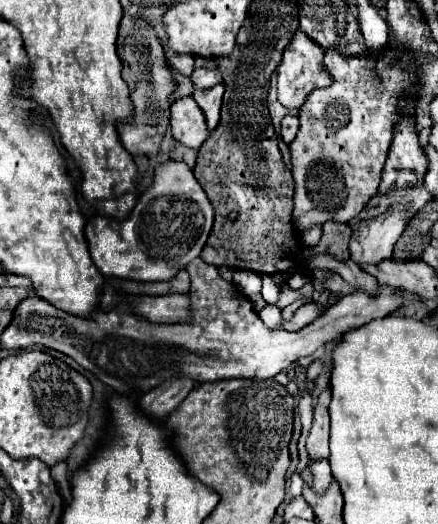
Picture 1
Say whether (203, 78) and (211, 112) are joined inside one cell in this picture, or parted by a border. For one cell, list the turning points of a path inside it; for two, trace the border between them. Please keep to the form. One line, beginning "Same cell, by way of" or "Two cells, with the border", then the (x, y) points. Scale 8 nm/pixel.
Two cells, with the border (194, 90), (210, 89), (211, 87), (214, 87), (215, 85), (218, 85), (222, 82)

